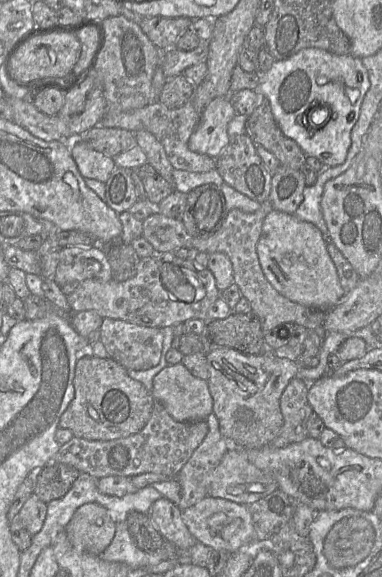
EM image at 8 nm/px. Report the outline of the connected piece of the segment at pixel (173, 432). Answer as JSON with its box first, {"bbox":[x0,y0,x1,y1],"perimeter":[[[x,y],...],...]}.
{"bbox":[52,400,208,479],"perimeter":[[[156,400],[151,417],[138,433],[115,440],[88,440],[73,437],[60,446],[52,462],[68,464],[94,479],[107,476],[132,477],[143,473],[159,474],[167,479],[176,478],[195,449],[208,433],[206,420],[179,422]]]}

